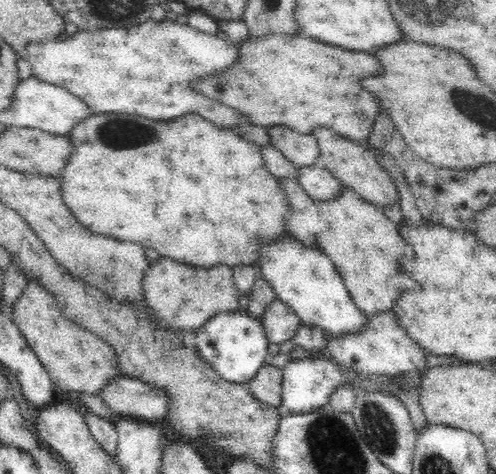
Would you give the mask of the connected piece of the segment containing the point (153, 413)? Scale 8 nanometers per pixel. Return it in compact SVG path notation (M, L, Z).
M129 376L119 377L99 394L112 418L133 415L147 422L164 421L170 404L166 391Z

